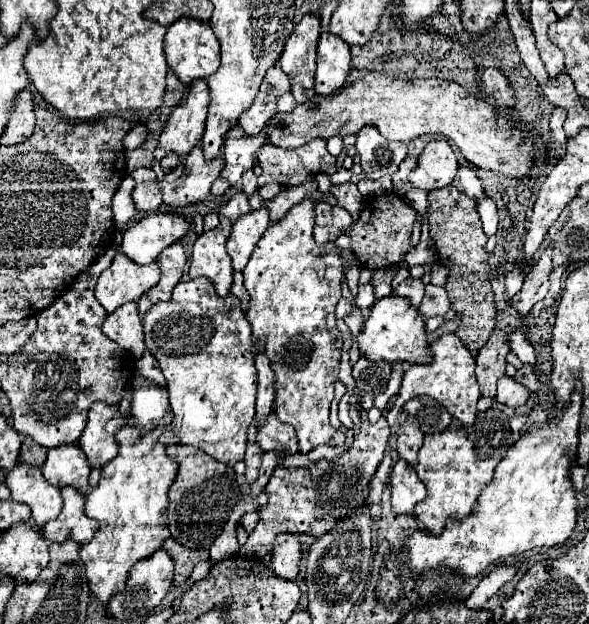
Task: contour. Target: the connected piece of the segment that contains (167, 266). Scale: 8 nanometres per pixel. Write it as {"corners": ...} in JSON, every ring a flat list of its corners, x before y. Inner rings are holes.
{"corners":[[175,242,173,246,167,246,159,254,161,280,159,280,157,286,153,286,149,292,145,292,137,300,141,314,145,314,145,310,149,310,153,304,171,298,171,290,181,280,181,276,185,272,185,264,187,264,187,254,185,254,185,248,179,242]]}

